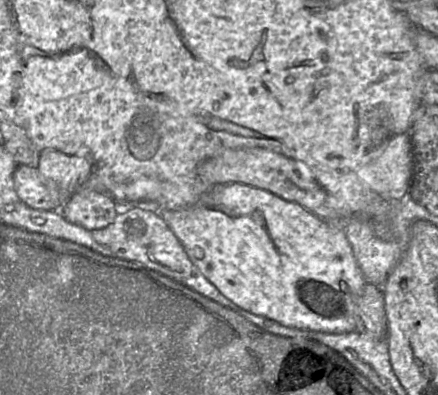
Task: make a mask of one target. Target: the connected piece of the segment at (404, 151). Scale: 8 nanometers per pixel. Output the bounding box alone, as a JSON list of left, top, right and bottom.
[359,134,414,199]

